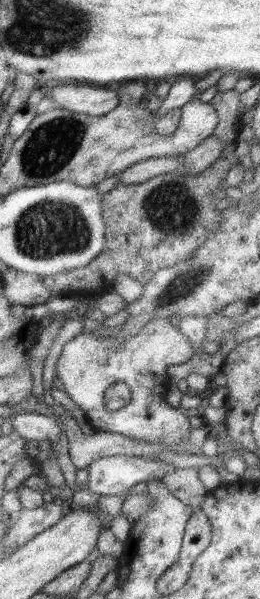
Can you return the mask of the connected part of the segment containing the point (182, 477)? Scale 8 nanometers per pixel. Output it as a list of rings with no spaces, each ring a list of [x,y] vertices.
[[[183,468],[168,472],[160,478],[161,484],[174,497],[197,511],[203,504],[203,498],[209,493],[205,483],[201,482],[197,475],[197,468]]]

